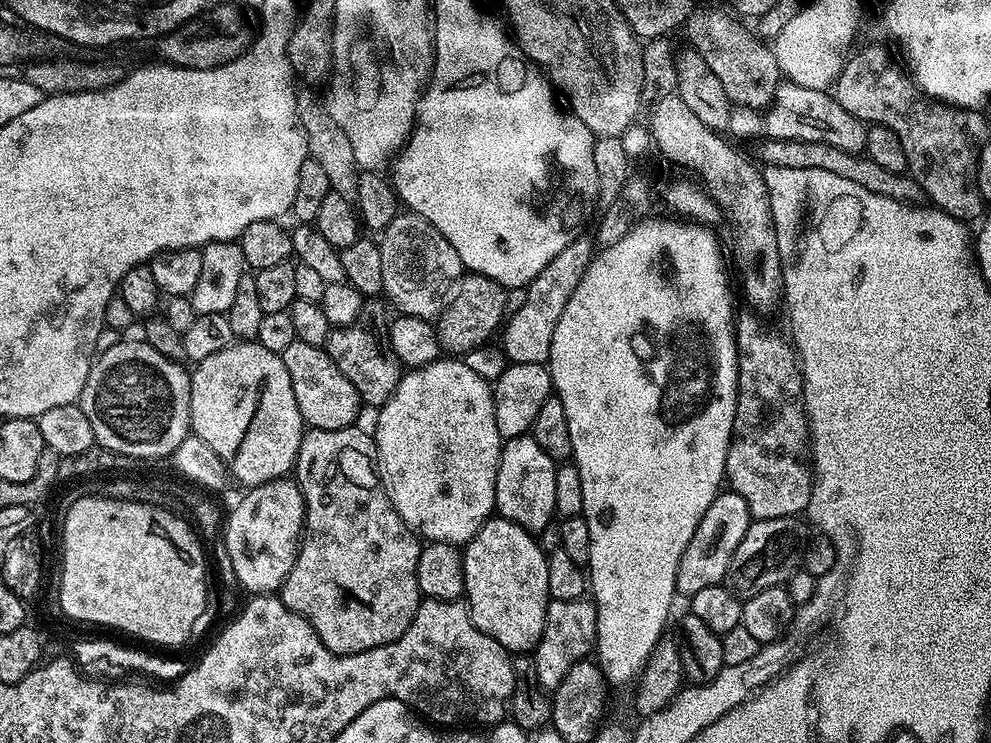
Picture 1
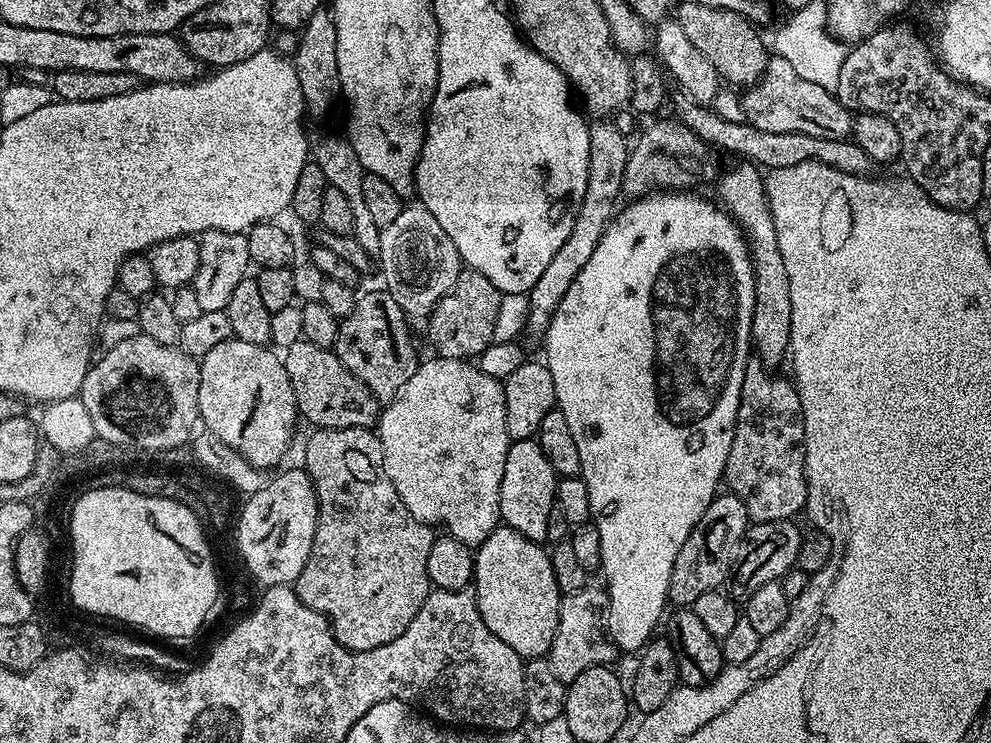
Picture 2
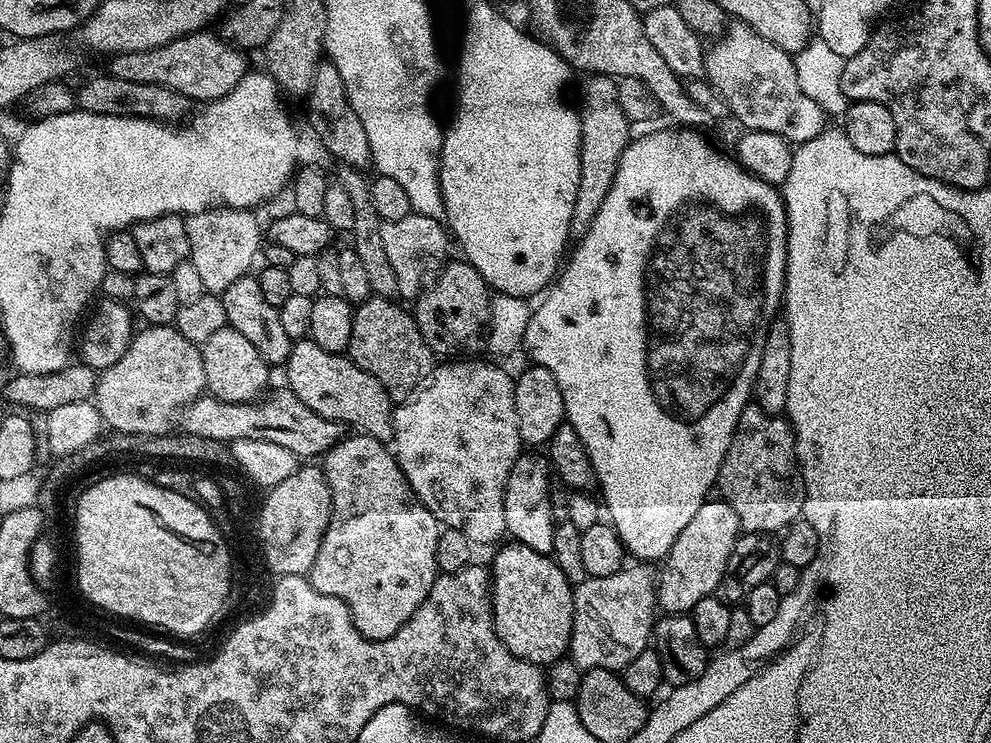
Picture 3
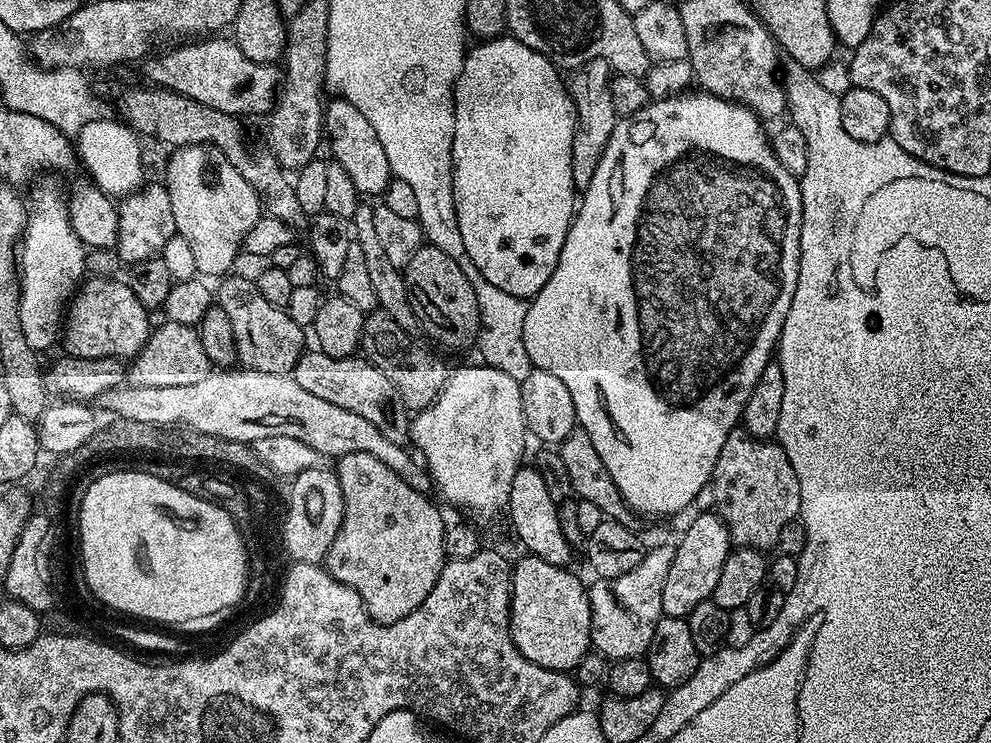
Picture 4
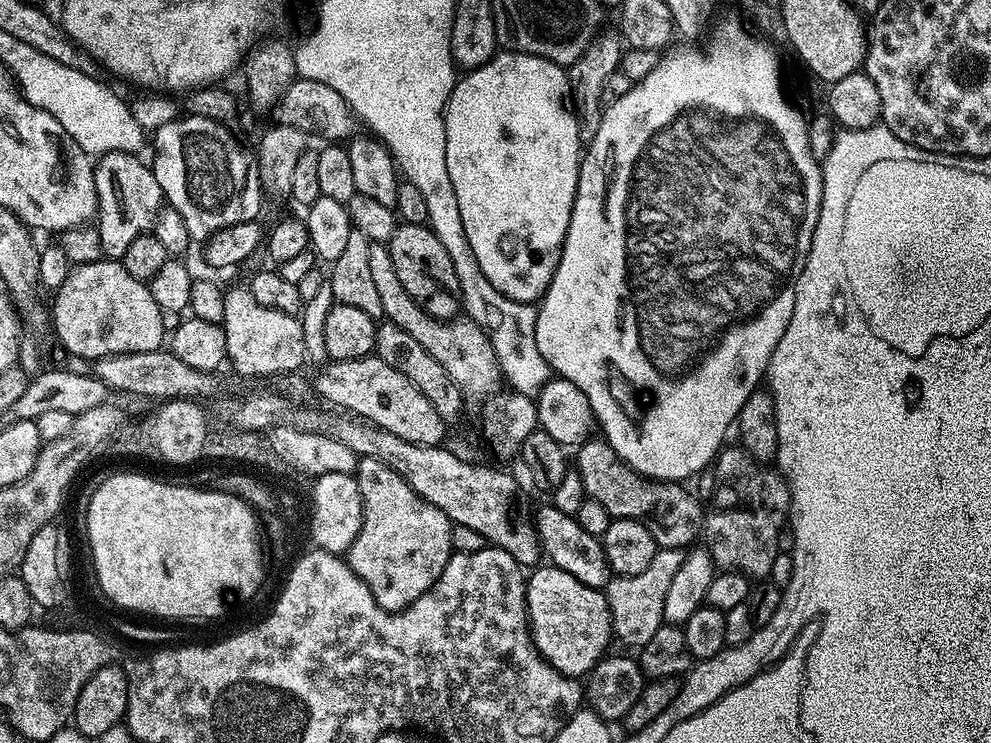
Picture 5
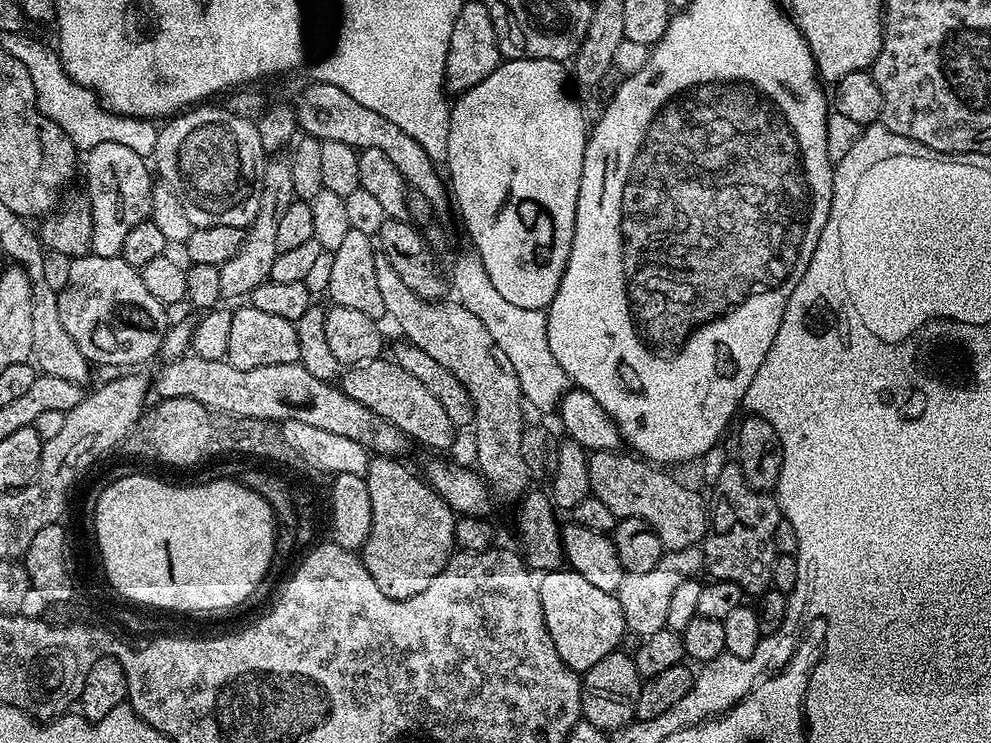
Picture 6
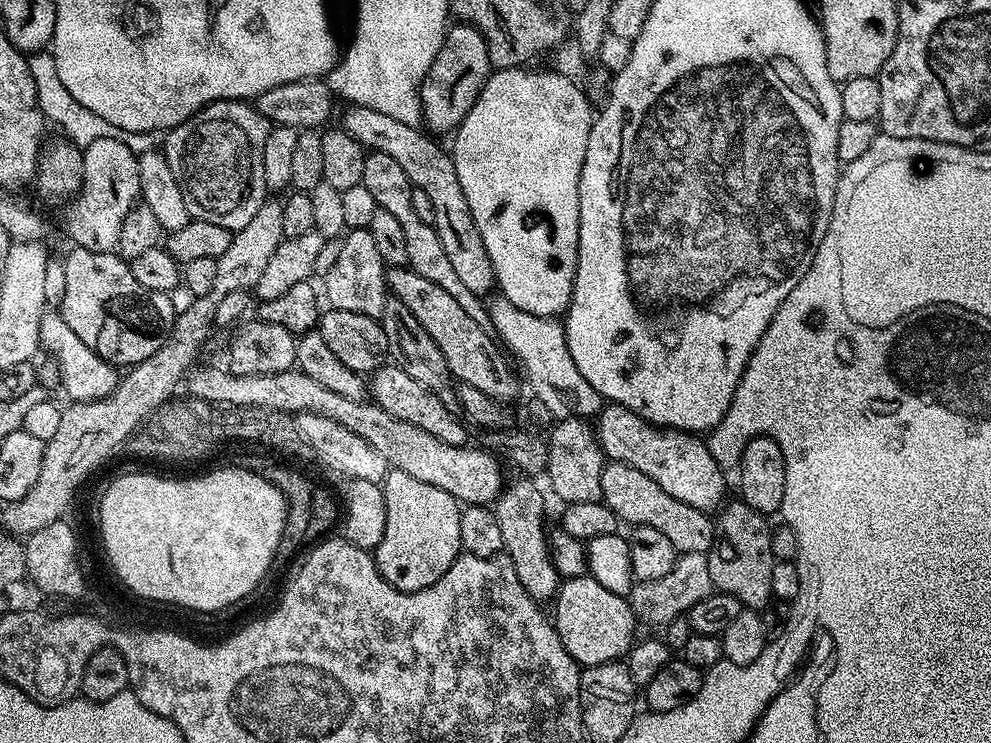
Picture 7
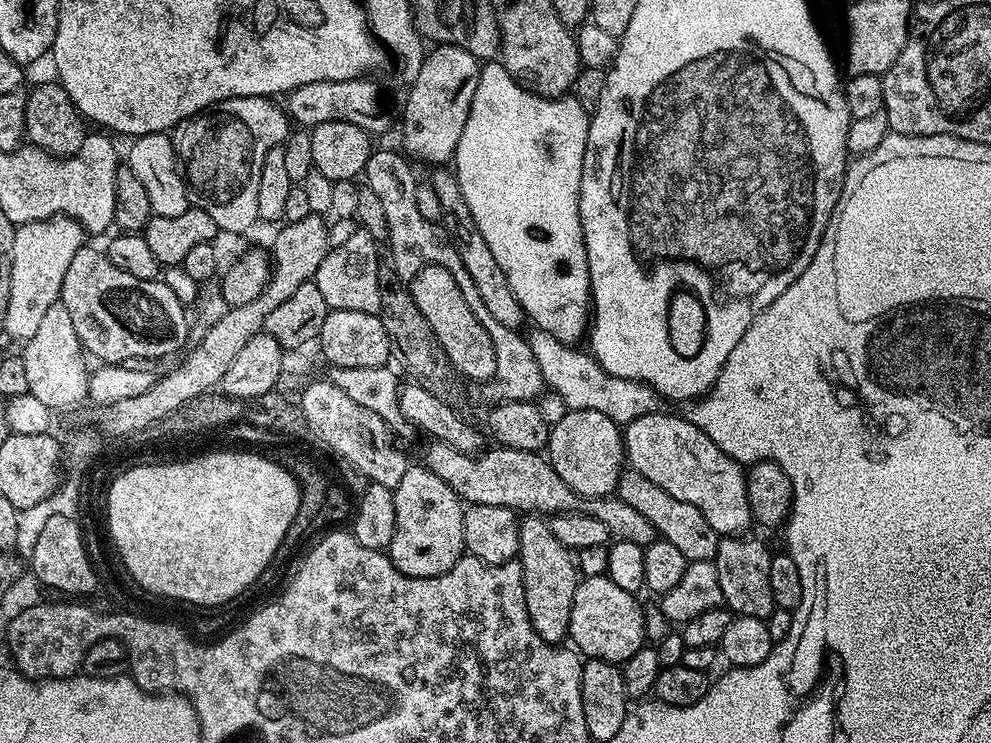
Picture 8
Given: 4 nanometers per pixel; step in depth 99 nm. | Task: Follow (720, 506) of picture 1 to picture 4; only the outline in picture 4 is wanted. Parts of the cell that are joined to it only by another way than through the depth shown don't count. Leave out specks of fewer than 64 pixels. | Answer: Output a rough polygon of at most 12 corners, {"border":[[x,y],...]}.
{"border":[[708,510],[675,541],[662,586],[665,616],[712,599],[730,551]]}

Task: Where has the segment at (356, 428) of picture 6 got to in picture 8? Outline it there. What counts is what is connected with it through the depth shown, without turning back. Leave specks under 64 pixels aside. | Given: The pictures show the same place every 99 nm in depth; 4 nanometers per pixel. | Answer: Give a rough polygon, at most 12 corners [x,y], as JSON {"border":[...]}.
{"border":[[432,440],[429,468],[465,505],[585,512],[609,537],[652,544],[620,497],[580,496],[547,455],[475,456]]}

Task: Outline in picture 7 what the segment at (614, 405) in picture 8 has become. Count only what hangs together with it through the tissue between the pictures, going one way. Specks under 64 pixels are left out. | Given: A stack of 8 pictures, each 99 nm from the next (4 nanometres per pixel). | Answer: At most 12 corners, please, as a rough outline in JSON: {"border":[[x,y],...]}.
{"border":[[487,305],[491,331],[556,420],[602,398],[574,366],[563,323]]}

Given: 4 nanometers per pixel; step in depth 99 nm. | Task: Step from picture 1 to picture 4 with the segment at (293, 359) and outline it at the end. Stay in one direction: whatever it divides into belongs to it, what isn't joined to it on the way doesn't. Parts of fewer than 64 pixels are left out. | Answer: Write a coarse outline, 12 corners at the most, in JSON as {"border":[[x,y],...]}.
{"border":[[308,350],[298,386],[374,426],[400,424],[394,386],[356,356]]}

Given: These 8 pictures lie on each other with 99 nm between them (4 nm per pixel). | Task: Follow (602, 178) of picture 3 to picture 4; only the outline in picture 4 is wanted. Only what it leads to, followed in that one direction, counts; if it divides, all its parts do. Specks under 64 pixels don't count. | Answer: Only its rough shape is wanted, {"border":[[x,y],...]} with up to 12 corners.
{"border":[[591,60],[566,84],[576,118],[572,181],[590,186],[618,117],[611,66]]}

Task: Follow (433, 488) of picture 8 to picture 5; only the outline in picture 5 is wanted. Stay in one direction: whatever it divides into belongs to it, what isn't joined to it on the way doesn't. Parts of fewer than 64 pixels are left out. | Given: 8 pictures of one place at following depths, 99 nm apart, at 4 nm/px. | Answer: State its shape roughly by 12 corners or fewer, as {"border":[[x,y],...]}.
{"border":[[356,461],[349,566],[387,612],[438,582],[452,521],[390,466]]}

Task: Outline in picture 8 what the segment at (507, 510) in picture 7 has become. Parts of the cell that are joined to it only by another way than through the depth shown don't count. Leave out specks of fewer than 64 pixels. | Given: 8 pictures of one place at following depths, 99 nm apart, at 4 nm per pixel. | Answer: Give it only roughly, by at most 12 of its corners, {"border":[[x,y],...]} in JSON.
{"border":[[540,514],[521,519],[526,614],[545,645],[569,639],[578,569]]}

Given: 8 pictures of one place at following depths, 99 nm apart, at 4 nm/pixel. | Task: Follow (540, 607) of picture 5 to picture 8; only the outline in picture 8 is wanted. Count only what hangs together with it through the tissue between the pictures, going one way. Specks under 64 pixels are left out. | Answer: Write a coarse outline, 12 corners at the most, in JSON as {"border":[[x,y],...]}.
{"border":[[606,574],[574,590],[575,651],[620,666],[645,647],[644,610]]}

